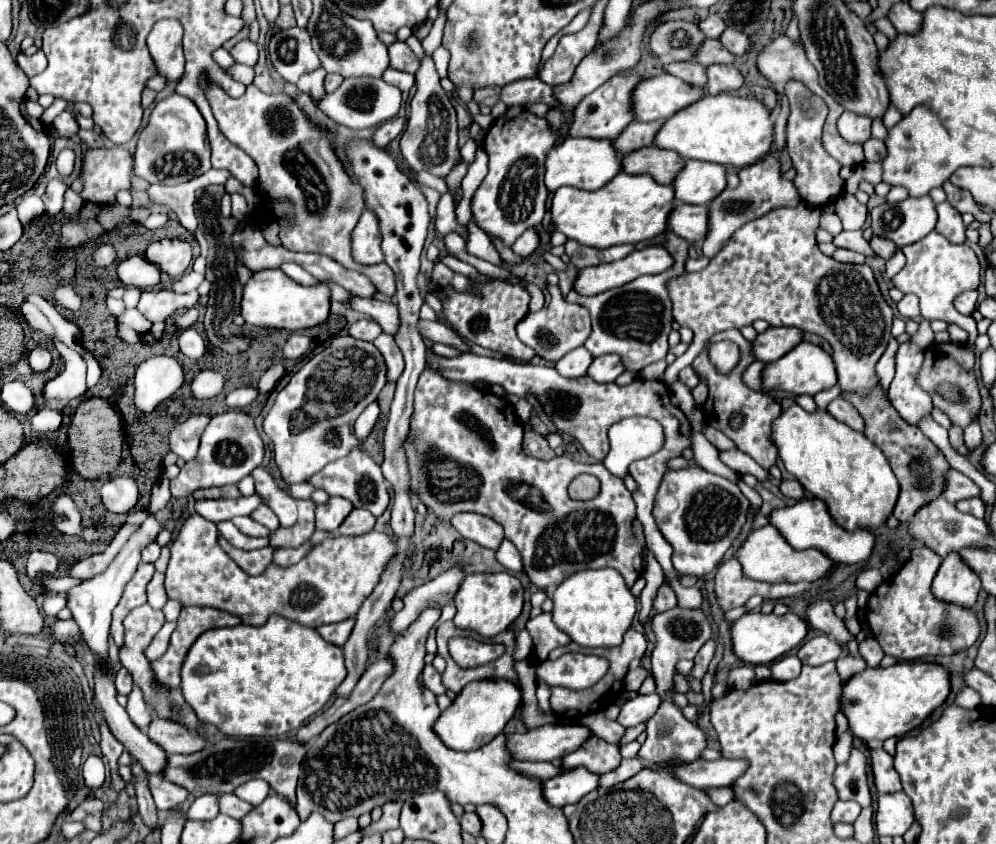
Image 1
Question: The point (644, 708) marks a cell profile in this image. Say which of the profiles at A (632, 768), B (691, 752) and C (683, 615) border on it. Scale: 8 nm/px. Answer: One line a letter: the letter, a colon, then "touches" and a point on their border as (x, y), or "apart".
A: apart
B: touches (655, 711)
C: touches (659, 695)

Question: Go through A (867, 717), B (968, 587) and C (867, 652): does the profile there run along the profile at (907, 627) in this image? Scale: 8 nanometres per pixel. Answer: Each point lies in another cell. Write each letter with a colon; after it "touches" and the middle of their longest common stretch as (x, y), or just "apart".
A: touches (910, 660)
B: touches (942, 598)
C: touches (878, 643)

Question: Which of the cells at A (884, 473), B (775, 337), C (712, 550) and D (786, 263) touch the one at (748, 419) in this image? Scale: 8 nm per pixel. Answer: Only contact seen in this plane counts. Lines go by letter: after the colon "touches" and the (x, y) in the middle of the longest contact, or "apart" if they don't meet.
A: touches (770, 434)
B: touches (753, 350)
C: apart
D: touches (722, 331)

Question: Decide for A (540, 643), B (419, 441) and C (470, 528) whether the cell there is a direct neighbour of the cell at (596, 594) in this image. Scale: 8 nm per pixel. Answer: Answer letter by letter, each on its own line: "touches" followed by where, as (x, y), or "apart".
A: touches (558, 628)
B: touches (598, 568)
C: apart

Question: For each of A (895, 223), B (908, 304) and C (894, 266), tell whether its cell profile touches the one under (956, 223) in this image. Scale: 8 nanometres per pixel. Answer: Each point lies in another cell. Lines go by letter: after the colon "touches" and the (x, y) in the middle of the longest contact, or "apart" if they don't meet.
A: touches (937, 217)
B: apart
C: apart

